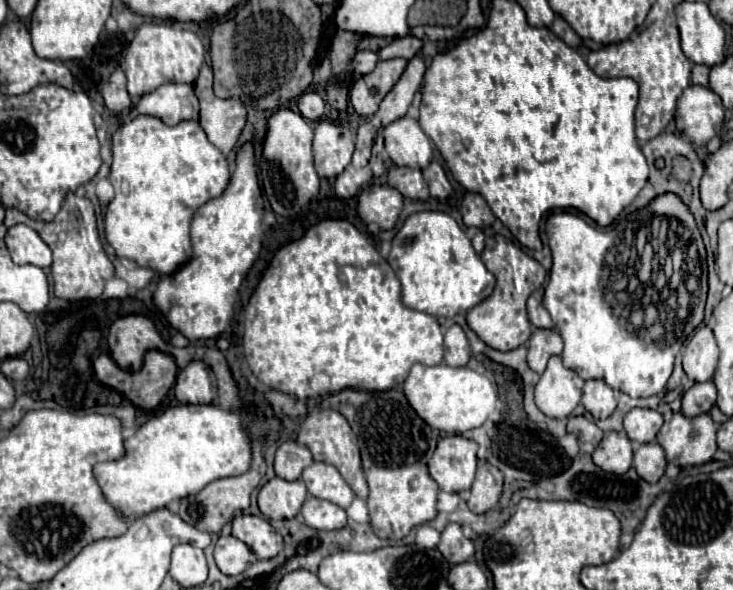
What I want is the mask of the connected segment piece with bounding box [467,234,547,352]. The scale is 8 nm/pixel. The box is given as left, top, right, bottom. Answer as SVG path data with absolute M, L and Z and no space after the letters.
M501 234L487 238L485 250L481 252L481 260L489 268L489 272L493 272L493 276L497 278L497 286L487 300L483 300L481 304L469 310L467 324L487 346L499 352L515 350L523 346L533 332L531 322L527 318L525 302L535 290L541 288L541 284L547 278L547 272L537 260L527 256L515 242L511 242Z

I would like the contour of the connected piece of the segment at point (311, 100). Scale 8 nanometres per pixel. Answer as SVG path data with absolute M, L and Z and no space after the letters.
M305 92L301 98L299 98L299 112L303 118L307 120L319 120L323 116L323 110L325 110L325 102L319 94L315 92Z

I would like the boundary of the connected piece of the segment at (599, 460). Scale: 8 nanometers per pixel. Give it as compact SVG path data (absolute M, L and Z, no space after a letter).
M609 432L595 448L593 462L609 474L625 474L633 462L631 440L623 432Z

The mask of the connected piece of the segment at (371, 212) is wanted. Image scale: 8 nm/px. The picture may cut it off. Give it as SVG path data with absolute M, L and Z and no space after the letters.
M367 186L359 196L359 218L365 224L375 222L381 230L391 230L397 224L403 208L403 196L391 186Z

